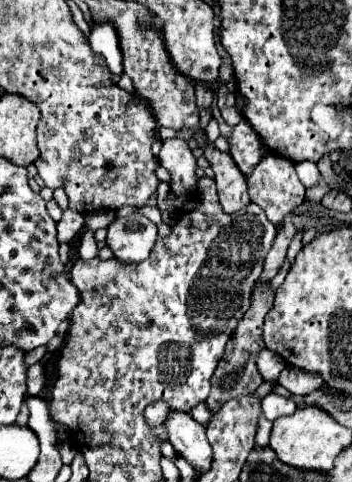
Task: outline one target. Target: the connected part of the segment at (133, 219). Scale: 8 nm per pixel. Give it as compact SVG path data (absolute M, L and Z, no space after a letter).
M130 213L126 217L118 217L108 225L108 247L114 251L114 257L124 263L144 261L158 237L156 225L140 215Z

